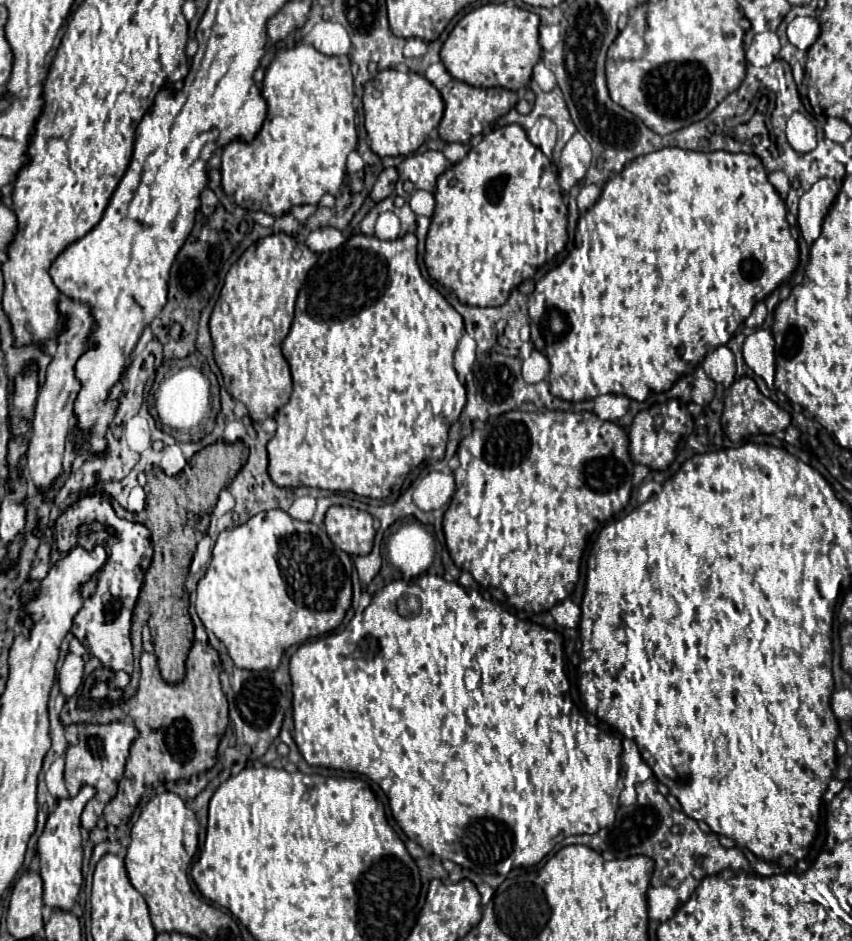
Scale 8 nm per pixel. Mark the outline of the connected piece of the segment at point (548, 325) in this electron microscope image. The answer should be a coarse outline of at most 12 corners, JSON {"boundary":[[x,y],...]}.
{"boundary":[[662,148],[536,282],[550,392],[668,390],[799,264],[758,156]]}

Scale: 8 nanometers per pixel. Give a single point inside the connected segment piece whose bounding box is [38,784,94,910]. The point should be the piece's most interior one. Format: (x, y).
(60, 847)

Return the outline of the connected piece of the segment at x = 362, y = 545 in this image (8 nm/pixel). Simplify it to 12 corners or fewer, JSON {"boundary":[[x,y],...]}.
{"boundary":[[330,506],[330,540],[350,556],[372,550],[372,516]]}

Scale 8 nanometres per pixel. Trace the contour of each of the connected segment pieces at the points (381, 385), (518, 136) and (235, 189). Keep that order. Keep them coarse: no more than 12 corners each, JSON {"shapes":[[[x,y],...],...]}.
{"shapes":[[[416,236],[318,256],[268,474],[388,498],[466,404]],[[522,126],[436,184],[426,268],[502,306],[564,250],[568,208]],[[348,56],[266,68],[266,120],[222,150],[222,188],[282,216],[344,182]]]}

